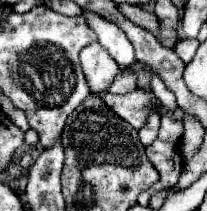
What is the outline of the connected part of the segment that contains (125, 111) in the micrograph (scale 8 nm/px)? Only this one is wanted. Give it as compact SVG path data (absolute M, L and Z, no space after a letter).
M136 88L130 94L124 96L116 96L106 92L104 102L108 104L108 108L112 112L116 112L124 122L128 122L130 126L134 126L136 130L140 130L146 124L146 118L152 110L160 110L156 106L156 98L152 92L144 92L140 88Z

